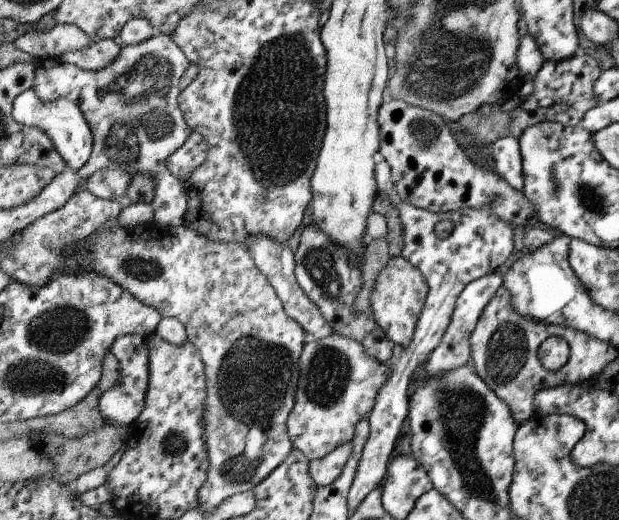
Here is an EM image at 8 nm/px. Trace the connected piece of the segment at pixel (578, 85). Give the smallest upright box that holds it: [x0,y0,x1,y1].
[510,52,601,139]

